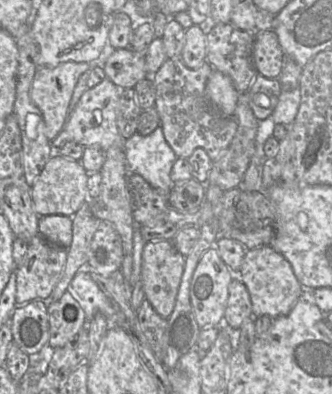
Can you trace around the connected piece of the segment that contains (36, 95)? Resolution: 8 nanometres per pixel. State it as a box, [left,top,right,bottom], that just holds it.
[30,44,114,141]

